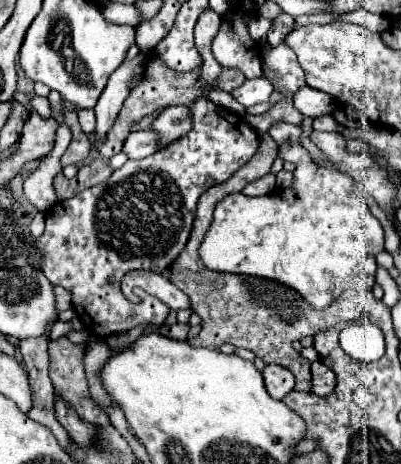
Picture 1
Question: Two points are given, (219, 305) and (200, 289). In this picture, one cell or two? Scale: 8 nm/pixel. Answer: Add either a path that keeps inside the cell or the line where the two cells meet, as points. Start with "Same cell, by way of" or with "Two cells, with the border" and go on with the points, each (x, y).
Same cell, by way of (209, 299)

